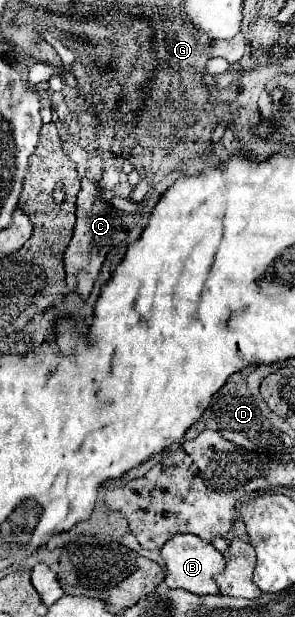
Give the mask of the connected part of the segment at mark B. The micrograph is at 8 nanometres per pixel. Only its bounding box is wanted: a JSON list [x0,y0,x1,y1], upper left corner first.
[161,533,225,595]

